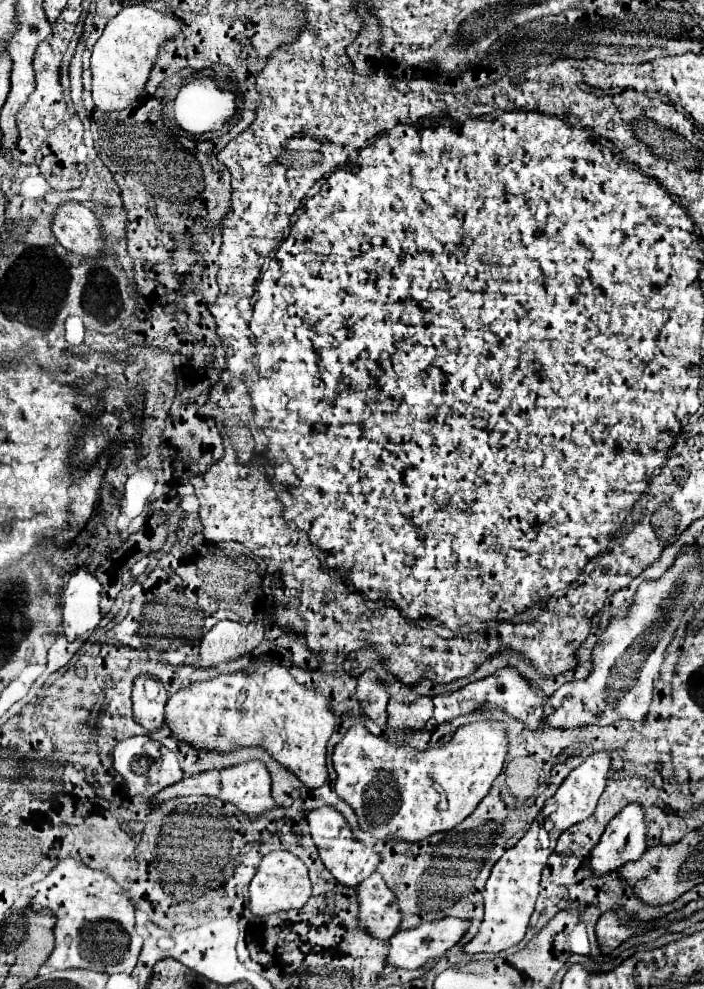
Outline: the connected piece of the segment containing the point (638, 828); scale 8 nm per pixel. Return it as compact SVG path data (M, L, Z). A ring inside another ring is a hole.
M636 803L636 805L626 805L618 817L614 817L608 825L608 829L602 833L598 845L592 849L590 853L590 861L588 861L588 867L592 871L594 877L602 877L602 875L608 875L616 869L620 869L622 865L630 863L630 861L636 861L642 857L642 853L646 851L646 821L644 821L644 809Z

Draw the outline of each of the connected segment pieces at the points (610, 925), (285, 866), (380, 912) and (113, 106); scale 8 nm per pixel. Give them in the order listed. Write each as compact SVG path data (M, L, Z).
M606 913L598 925L596 925L596 935L598 935L598 945L600 945L600 953L608 955L612 953L620 943L624 943L626 939L630 939L634 935L636 927L626 927L620 925L620 921L616 921L614 913Z
M272 851L262 859L250 883L250 909L258 917L278 913L278 911L300 909L306 905L310 895L312 895L312 887L310 887L306 865L288 851Z
M380 873L364 879L358 887L358 923L374 939L390 939L400 927L400 909L396 907L396 897L380 881Z
M146 5L124 7L104 29L92 49L92 97L96 109L114 113L128 109L144 91L152 67L156 65L160 45L180 33L180 21L172 15L154 11Z

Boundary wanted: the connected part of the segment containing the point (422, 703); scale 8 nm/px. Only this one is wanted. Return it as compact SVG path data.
M420 697L416 703L398 703L390 701L388 703L388 729L396 731L400 735L406 735L408 731L422 731L432 717L432 699L430 697Z

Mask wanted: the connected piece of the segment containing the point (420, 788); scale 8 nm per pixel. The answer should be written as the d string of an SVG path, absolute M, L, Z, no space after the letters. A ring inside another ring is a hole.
M476 721L472 725L460 727L454 737L430 751L414 751L410 747L396 747L388 739L374 737L364 725L354 725L348 729L344 739L334 747L332 765L336 769L336 793L344 799L356 813L362 831L368 831L376 839L400 839L408 843L420 843L426 837L450 831L460 825L488 795L492 781L500 775L506 759L506 735L496 721Z

